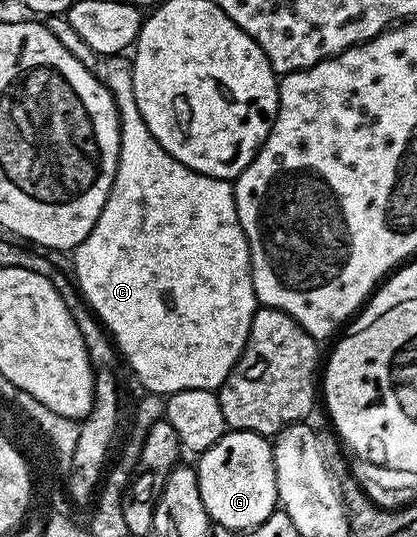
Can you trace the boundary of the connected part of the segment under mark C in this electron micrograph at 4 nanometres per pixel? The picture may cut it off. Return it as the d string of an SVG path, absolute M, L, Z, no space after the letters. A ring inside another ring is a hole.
M124 54L110 56L106 60L106 68L107 64L106 83L120 115L120 161L112 189L106 198L106 206L102 206L102 214L98 214L98 222L94 222L90 234L74 249L75 287L78 289L83 303L91 309L96 320L110 333L119 355L121 352L128 359L133 374L145 384L144 388L149 393L171 394L182 390L219 389L230 374L230 370L236 365L238 357L244 352L250 322L258 307L256 291L252 285L252 259L248 253L248 239L238 218L233 181L219 180L213 176L190 170L182 162L178 162L178 158L174 158L168 153L154 138L154 134L150 134L150 130L138 110L138 102L134 98L131 59Z

